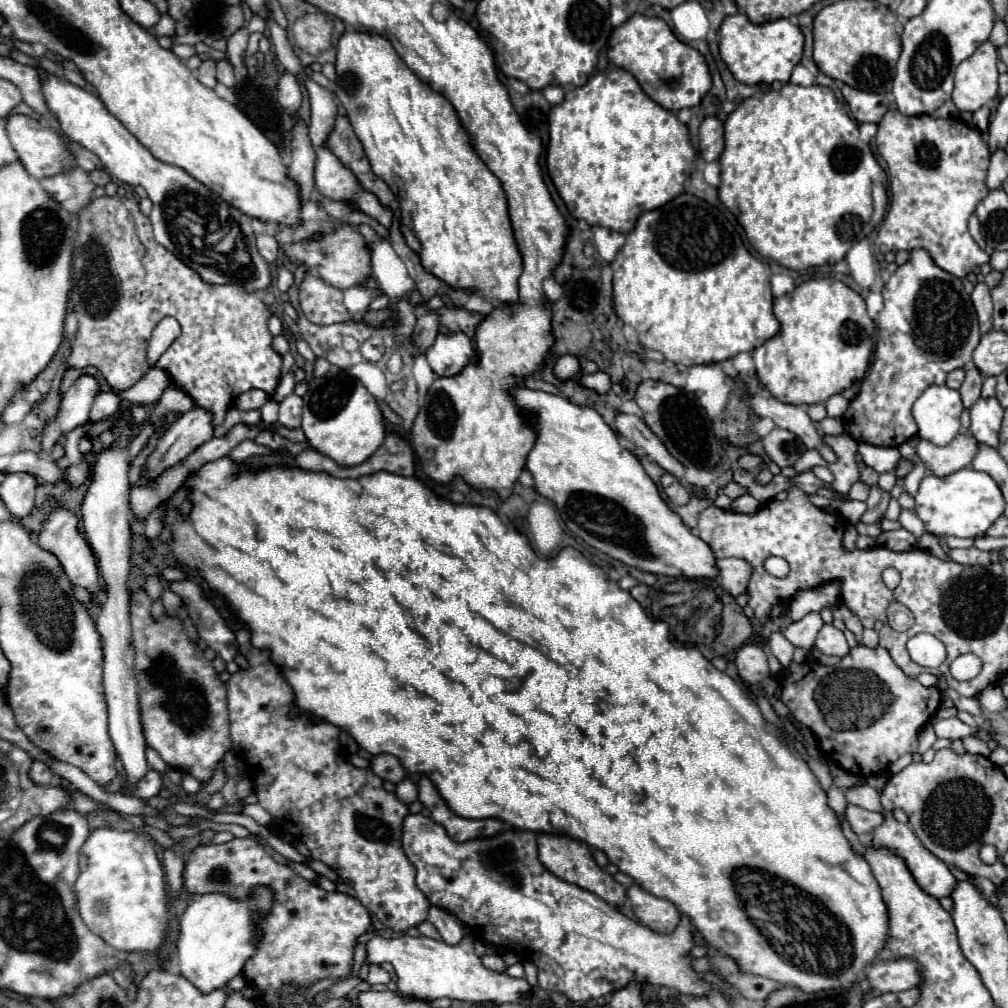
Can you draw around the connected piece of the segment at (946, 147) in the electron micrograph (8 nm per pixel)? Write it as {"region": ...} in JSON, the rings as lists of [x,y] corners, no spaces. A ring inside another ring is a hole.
{"region":[[[888,110],[878,122],[876,148],[878,154],[886,160],[890,176],[890,208],[878,228],[876,246],[884,254],[898,250],[912,252],[916,248],[922,248],[932,256],[936,266],[956,278],[964,278],[974,268],[986,264],[990,256],[968,234],[968,218],[976,212],[978,202],[990,192],[990,188],[986,186],[990,164],[988,134],[968,126],[960,118],[934,118],[926,114],[902,116],[898,110]]]}

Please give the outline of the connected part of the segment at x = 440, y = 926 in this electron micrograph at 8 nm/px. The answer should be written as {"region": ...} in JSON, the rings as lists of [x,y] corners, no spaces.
{"region":[[[430,906],[428,922],[436,926],[442,940],[448,942],[448,944],[458,944],[466,934],[464,926],[460,924],[460,920],[456,920],[456,916],[452,916],[448,910],[442,910],[442,908],[436,908],[436,906]]]}

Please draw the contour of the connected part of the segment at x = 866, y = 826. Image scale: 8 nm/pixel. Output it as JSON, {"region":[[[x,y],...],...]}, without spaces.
{"region":[[[848,804],[846,818],[848,818],[852,830],[858,836],[870,834],[874,828],[878,828],[884,822],[884,814],[882,812],[870,812],[870,810],[864,810],[864,808],[854,806],[854,804]]]}

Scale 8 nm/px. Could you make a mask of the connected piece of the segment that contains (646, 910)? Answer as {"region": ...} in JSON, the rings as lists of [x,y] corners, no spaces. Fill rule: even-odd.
{"region":[[[636,884],[628,888],[628,898],[640,924],[652,928],[654,932],[664,934],[672,932],[678,926],[678,908],[670,900],[652,896]]]}

